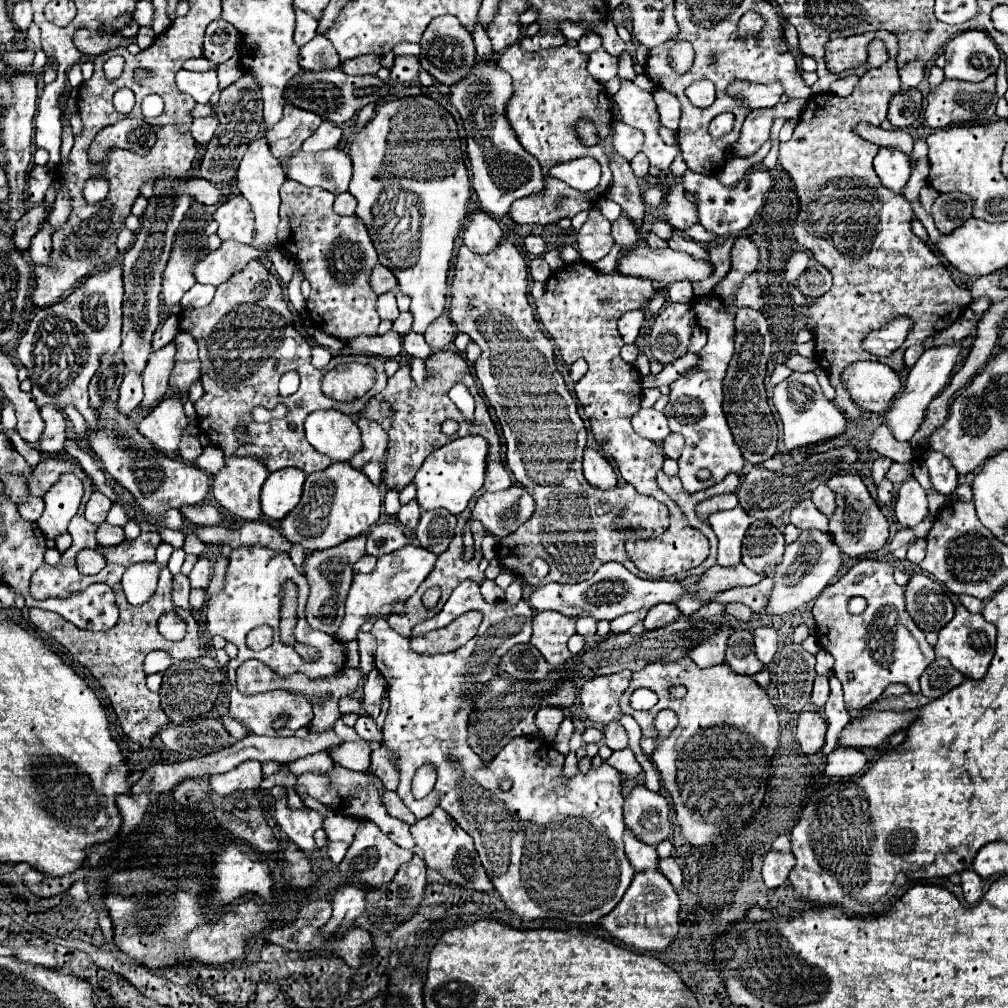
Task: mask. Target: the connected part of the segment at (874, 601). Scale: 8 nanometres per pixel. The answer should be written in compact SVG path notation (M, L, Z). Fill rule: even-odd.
M864 558L856 562L838 582L830 584L814 602L812 616L816 618L816 638L820 646L834 658L834 674L844 686L844 702L848 708L864 708L874 702L890 684L906 684L910 694L918 694L918 678L934 660L934 650L926 642L924 632L918 630L914 620L904 608L904 588L894 582L894 568L886 562ZM854 596L866 598L866 610L858 616L848 612L848 600Z

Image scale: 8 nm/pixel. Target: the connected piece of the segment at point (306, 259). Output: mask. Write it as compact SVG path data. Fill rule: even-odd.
M286 180L280 196L278 246L298 262L298 268L312 286L306 310L314 324L344 342L358 334L378 334L380 318L374 308L378 296L368 284L370 272L378 264L378 254L362 220L358 216L336 214L332 210L334 194L320 188L306 188Z

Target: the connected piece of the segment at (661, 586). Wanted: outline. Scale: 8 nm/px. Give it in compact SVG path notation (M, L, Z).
M608 562L604 564L594 578L580 582L580 584L546 584L538 588L530 596L530 606L540 610L556 610L564 616L570 618L580 618L580 616L590 616L596 620L614 620L626 612L636 612L638 608L652 608L654 604L660 602L672 602L676 600L682 592L694 592L696 584L690 588L684 588L678 580L676 582L642 582L642 578L634 576L628 572L624 566L618 562Z

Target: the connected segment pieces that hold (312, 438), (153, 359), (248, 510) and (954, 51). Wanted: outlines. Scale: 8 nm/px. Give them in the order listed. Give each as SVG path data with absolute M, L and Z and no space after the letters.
M316 410L306 418L306 438L316 452L330 456L334 462L350 460L362 446L354 420L338 410Z
M170 342L148 356L148 364L142 370L142 380L144 380L144 400L140 404L142 408L156 406L158 402L164 400L168 392L168 376L174 366L174 354L176 348L174 342Z
M226 458L224 460L224 468L220 472L214 474L214 482L212 482L212 494L218 500L218 504L232 512L234 516L242 518L242 520L258 520L262 516L260 510L260 488L264 484L264 480L268 478L268 468L258 462L258 460L250 460L250 458Z
M968 30L952 38L944 48L944 56L944 74L952 80L982 82L1000 64L1000 52L994 40L980 30Z

